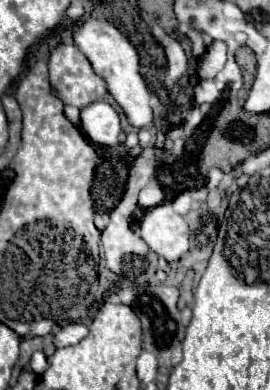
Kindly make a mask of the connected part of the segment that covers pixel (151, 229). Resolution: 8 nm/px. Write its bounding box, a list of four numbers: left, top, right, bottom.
[141,202,189,262]

